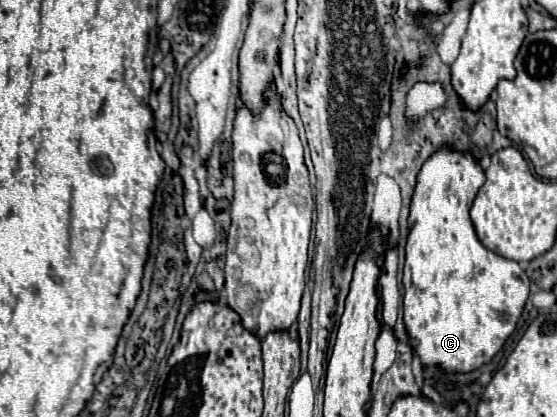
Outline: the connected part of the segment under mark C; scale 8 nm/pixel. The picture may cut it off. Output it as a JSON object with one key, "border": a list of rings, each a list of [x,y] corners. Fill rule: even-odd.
{"border":[[[438,148],[420,168],[410,202],[406,264],[404,264],[404,322],[410,336],[418,338],[416,354],[422,364],[440,364],[444,370],[470,372],[490,362],[516,328],[528,298],[528,278],[518,262],[488,250],[476,236],[468,210],[486,176],[470,152]]]}

